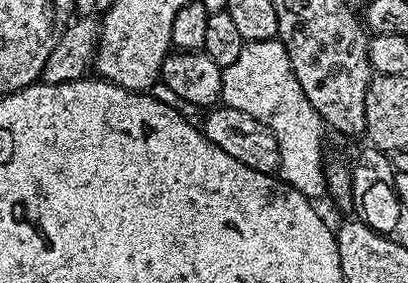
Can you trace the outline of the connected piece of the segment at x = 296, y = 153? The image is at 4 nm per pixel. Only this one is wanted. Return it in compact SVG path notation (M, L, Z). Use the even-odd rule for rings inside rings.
M278 37L256 42L244 42L241 56L233 64L222 67L222 101L253 116L273 136L279 145L278 177L307 198L319 200L327 194L327 172L323 162L323 130L325 123L318 112L305 100L301 84L289 64L289 52Z

